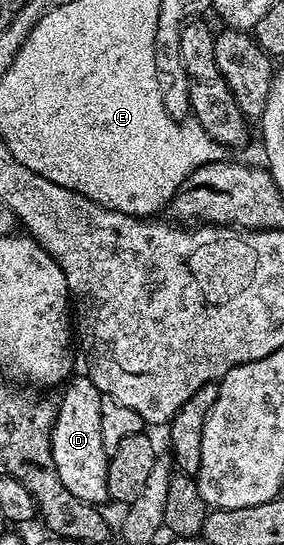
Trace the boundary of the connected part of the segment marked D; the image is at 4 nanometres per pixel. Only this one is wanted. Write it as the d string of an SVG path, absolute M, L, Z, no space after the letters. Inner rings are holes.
M86 377L72 378L62 391L59 412L51 430L51 452L53 465L57 467L57 477L61 477L61 485L65 485L73 497L92 505L107 503L109 453L105 449L105 441L101 441L101 401L104 396L95 388L93 381Z

